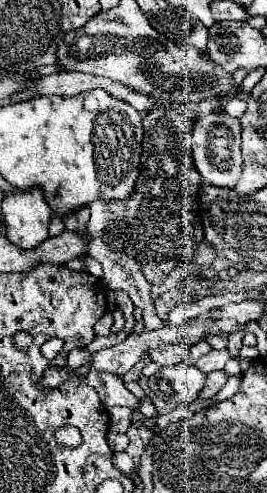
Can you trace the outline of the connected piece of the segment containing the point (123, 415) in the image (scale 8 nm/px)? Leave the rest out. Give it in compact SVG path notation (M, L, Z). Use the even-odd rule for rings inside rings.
M128 406L112 407L108 409L109 413L109 432L126 432L132 422L134 408Z

